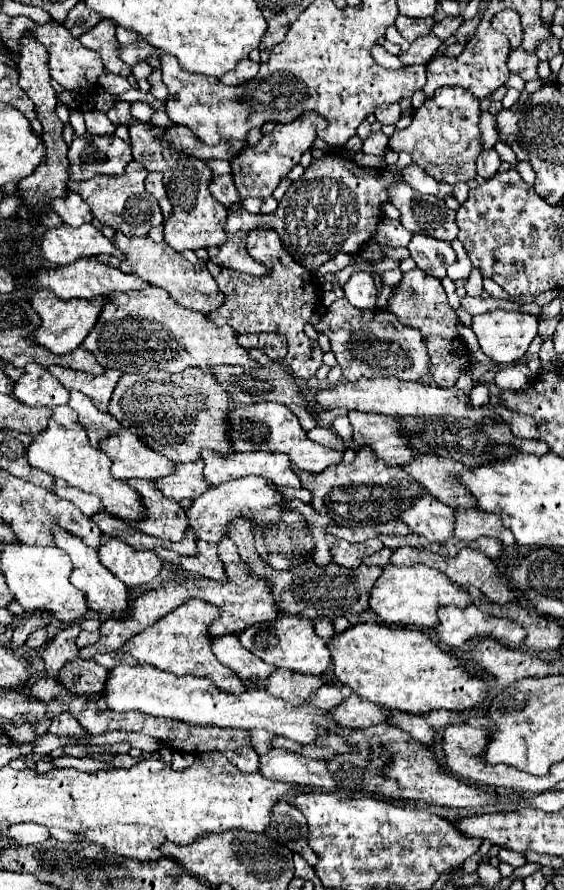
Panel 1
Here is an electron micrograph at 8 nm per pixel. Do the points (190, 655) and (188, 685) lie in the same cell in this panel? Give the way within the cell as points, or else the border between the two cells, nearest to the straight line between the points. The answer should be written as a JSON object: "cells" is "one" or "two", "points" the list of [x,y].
{"cells":"two","points":[[150,664],[176,675],[192,674],[207,677],[213,681],[217,688],[227,692]]}

